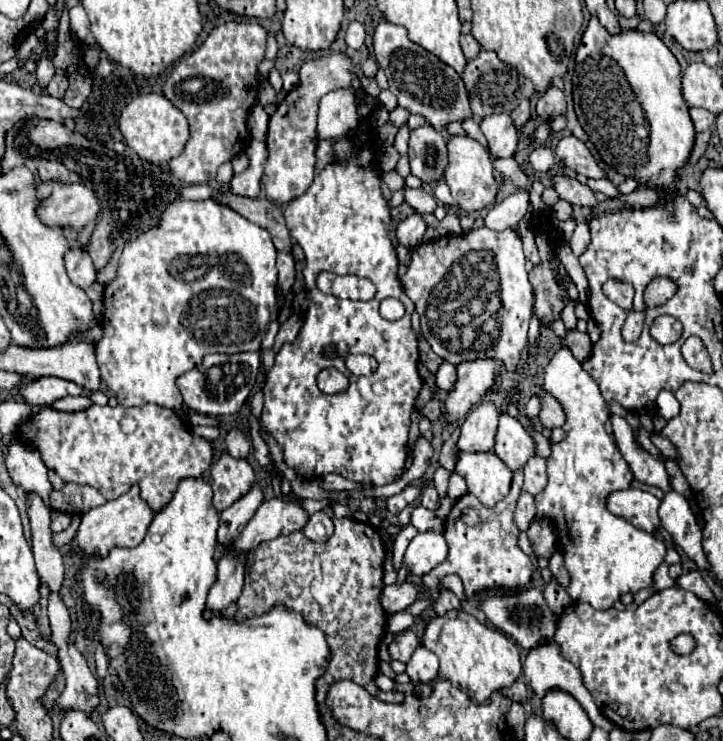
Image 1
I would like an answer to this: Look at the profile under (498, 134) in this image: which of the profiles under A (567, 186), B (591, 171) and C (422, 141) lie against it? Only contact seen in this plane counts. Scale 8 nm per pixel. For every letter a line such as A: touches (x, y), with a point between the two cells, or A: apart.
A: apart
B: apart
C: apart

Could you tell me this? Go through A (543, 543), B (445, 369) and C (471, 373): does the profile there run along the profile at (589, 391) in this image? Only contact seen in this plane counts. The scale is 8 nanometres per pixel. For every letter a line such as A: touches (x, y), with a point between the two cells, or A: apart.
A: touches (551, 527)
B: apart
C: apart

